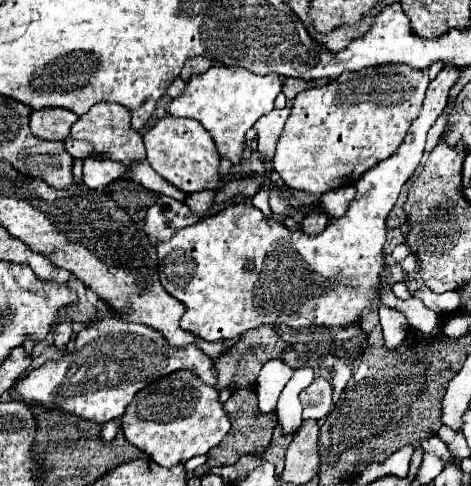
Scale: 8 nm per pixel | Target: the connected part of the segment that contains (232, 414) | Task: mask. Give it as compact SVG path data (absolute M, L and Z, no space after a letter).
M252 389L234 391L230 395L230 399L224 403L224 411L232 423L232 429L228 431L226 439L222 439L222 443L218 447L208 451L208 461L206 461L204 469L212 469L216 465L232 465L238 461L238 457L242 457L246 453L260 455L266 449L266 445L270 443L272 429L276 425L276 415L274 413L264 415L258 411L258 399L256 399L256 393Z

